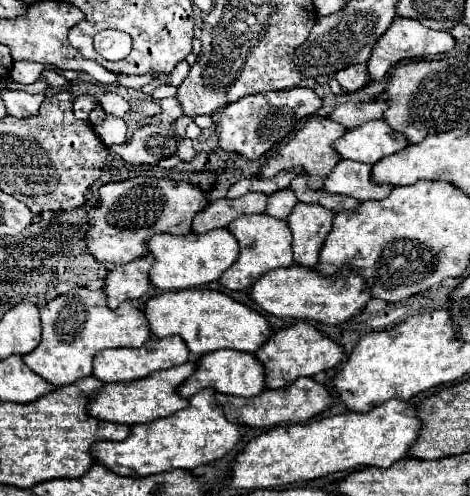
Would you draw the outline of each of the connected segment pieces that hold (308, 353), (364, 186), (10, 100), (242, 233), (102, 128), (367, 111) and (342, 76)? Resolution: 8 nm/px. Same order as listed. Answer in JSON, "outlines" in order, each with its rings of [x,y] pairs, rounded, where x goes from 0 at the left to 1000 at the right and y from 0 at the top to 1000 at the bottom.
{"outlines":[[[[632,649],[615,661],[602,661],[585,669],[560,702],[547,706],[547,722],[560,730],[568,746],[568,782],[606,782],[615,770],[628,770],[640,758],[670,758],[687,746],[704,746],[730,730],[734,702],[704,681],[696,681],[687,669],[679,669],[657,649]]],[[[726,323],[700,359],[691,363],[691,383],[713,387],[713,391],[734,391],[751,395],[768,407],[777,403],[815,403],[828,395],[836,375],[828,371],[798,371],[789,359],[789,339],[785,331],[768,331],[755,323]]],[[[11,185],[6,206],[19,234],[32,238],[62,238],[74,234],[96,190],[57,190],[57,185]]],[[[534,431],[534,435],[509,435],[487,452],[487,464],[509,488],[513,512],[500,524],[500,532],[466,560],[466,569],[487,581],[487,585],[530,585],[534,573],[551,556],[560,556],[572,544],[602,540],[602,536],[623,536],[623,504],[619,504],[619,464],[606,444],[581,440],[572,431]]],[[[228,234],[219,242],[219,250],[202,254],[202,266],[219,282],[219,290],[228,290],[228,294],[262,290],[266,278],[270,278],[270,258],[266,258],[262,242],[257,238],[240,238],[240,234]]],[[[789,202],[789,206],[768,206],[768,210],[726,210],[704,226],[700,238],[709,238],[713,246],[726,246],[738,262],[747,262],[777,246],[815,238],[823,218],[828,218],[828,206],[819,202]]],[[[760,129],[760,133],[743,133],[726,145],[713,149],[717,165],[726,169],[726,177],[734,185],[755,185],[768,181],[781,165],[785,165],[785,149],[781,149],[781,133],[777,129]]]]}

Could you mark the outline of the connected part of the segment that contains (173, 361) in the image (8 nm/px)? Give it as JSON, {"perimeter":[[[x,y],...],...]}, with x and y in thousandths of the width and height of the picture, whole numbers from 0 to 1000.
{"perimeter":[[[360,677],[360,681],[321,681],[300,702],[236,702],[219,706],[198,726],[198,758],[206,758],[215,770],[279,770],[291,762],[309,762],[334,746],[381,738],[406,722],[406,710],[398,694],[385,685],[385,677]]]}

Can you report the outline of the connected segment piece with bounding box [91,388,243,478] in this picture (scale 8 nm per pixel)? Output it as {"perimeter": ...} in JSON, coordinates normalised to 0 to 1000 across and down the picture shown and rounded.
{"perimeter":[[[436,782],[419,798],[402,802],[402,823],[372,831],[360,843],[334,843],[313,855],[279,859],[279,875],[262,891],[206,891],[198,895],[198,919],[211,935],[232,940],[257,960],[321,960],[360,952],[372,944],[419,944],[428,935],[457,931],[487,915],[517,879],[513,855],[491,855],[474,839],[470,815],[457,806],[457,786]]]}

